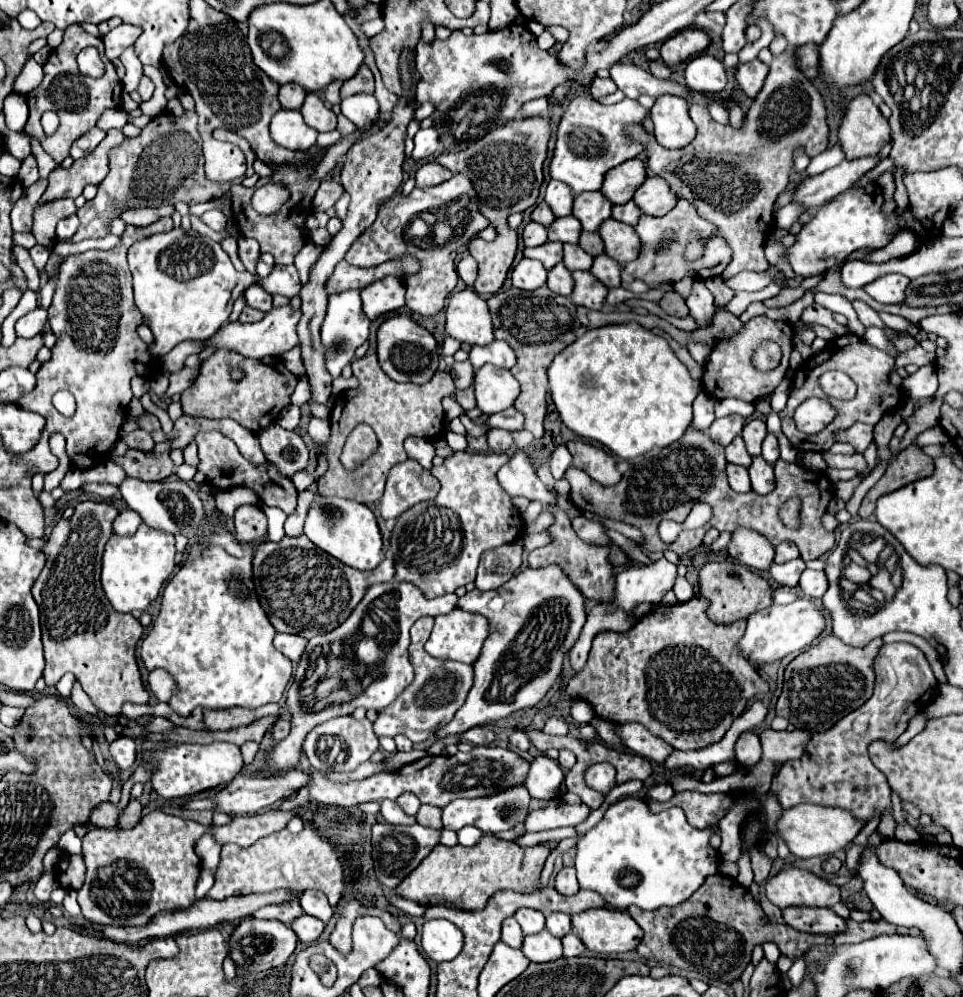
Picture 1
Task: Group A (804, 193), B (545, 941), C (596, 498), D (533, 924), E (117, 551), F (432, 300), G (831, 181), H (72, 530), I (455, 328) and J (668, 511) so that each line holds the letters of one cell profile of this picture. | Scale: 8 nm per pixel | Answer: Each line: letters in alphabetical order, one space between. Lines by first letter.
A G
B
C J
D
E
F
H
I

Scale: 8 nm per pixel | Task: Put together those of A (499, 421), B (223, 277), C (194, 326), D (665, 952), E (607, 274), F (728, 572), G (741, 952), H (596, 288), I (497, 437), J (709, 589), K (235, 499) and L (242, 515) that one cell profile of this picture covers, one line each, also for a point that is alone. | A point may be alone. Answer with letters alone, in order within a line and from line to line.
A
B C
D G
E
F J
H
I
K
L

